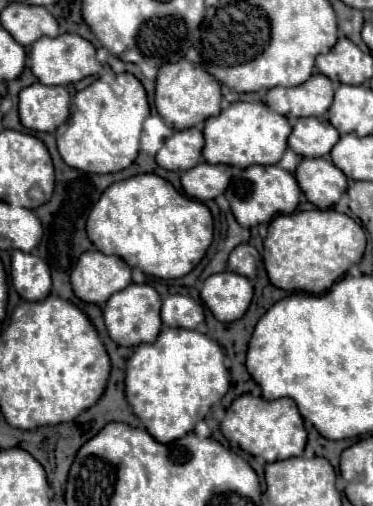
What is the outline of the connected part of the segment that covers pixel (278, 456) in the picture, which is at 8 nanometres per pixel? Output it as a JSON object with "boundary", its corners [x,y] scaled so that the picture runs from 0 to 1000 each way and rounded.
{"boundary":[[[668,777],[635,785],[619,796],[619,804],[603,812],[603,824],[592,832],[592,856],[609,868],[635,872],[651,891],[705,903],[716,915],[802,903],[812,899],[823,875],[823,852],[812,844],[812,828],[796,812],[796,800],[775,785],[737,789],[737,792],[710,792]]]}

